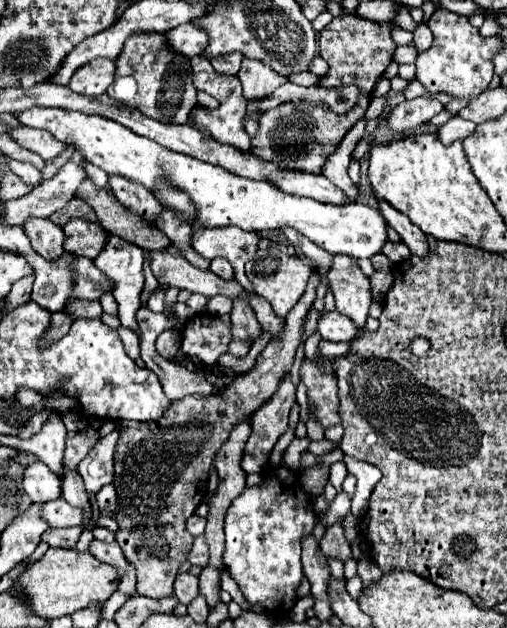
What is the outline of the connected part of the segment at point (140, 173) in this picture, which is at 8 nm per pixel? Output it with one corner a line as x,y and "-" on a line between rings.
30,108
16,114
24,126
42,128
54,134
64,144
76,144
76,148
84,154
84,158
102,168
108,176
122,176
130,182
138,182
154,192
156,180
170,184
172,188
182,190
194,204
194,216
186,216
174,208
168,208
178,220
192,224
194,228
214,228
214,226
238,226
242,230
272,230
272,228
294,228
302,236
306,236
316,246
322,246
330,254
348,254
352,258
370,258
378,254
388,240
386,236
386,220
376,208
364,204
346,204
346,206
330,206
310,198
292,196
276,186
250,180
242,176
234,176
220,166
212,166
208,162
200,162
198,158
178,154
158,146
158,142
150,142
150,138
142,138
126,130
126,126
102,118
90,116
64,108

